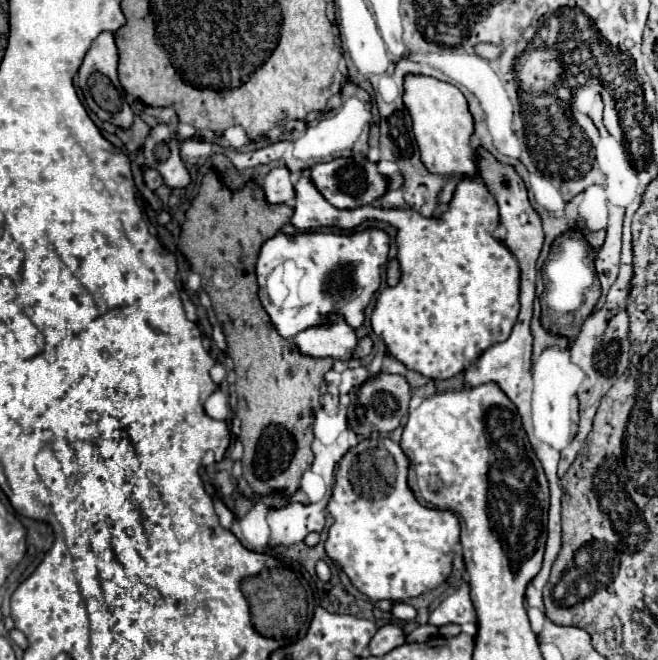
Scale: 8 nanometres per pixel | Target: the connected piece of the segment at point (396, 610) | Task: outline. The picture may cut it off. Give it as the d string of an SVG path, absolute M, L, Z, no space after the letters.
M396 602L391 610L391 613L393 615L393 618L399 619L397 621L401 622L412 621L417 615L417 611L415 611L412 606L404 602Z

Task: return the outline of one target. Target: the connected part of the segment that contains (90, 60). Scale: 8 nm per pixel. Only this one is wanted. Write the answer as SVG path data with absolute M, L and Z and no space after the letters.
M103 31L89 47L85 61L79 69L79 87L87 91L87 77L91 73L103 73L109 79L113 79L113 85L121 89L117 73L118 50L115 47L115 39L111 31Z

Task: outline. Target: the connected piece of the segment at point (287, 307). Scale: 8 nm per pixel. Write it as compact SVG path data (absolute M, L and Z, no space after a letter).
M367 229L367 231L361 231L361 233L351 233L351 235L341 235L341 233L299 233L299 235L283 235L283 233L277 233L271 241L267 241L263 247L261 247L261 253L259 253L259 261L257 261L257 279L259 279L259 299L261 299L261 305L263 309L267 311L267 315L271 317L275 329L279 331L279 335L283 339L293 339L297 333L309 329L309 327L319 327L319 325L325 325L329 323L329 317L333 313L339 313L345 323L351 327L351 329L357 329L363 325L365 321L365 309L373 297L373 293L379 289L381 285L381 271L387 263L387 255L389 255L389 237L379 231L379 229Z

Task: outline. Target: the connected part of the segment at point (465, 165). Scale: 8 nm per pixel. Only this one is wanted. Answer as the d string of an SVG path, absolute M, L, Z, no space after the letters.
M405 75L403 87L403 107L413 121L415 141L421 149L421 161L425 167L431 173L445 177L477 171L477 155L469 147L469 139L473 135L473 117L469 113L465 95L455 85L429 75Z

